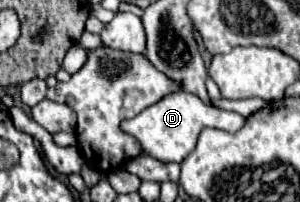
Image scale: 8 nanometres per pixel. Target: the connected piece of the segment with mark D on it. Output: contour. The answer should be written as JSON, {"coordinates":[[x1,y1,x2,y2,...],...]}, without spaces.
{"coordinates":[[171,92,165,98,161,98,157,104,145,108,141,114,137,114,131,120,121,122,121,130,135,136,143,152,147,156,153,156,161,162,181,162,187,154,193,152,197,144,197,136,203,128,217,128,225,132,237,132,245,124,245,118,237,112,227,112,215,106,207,106,199,96,191,92]]}

